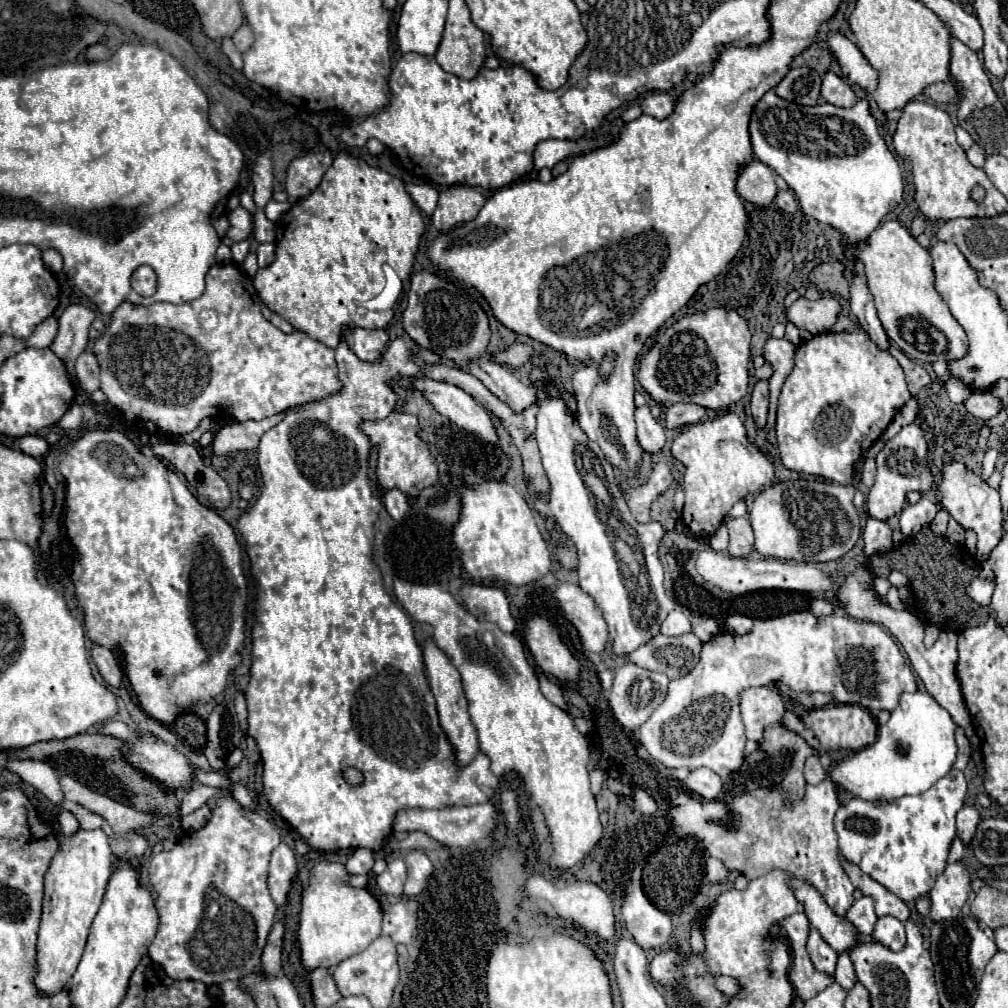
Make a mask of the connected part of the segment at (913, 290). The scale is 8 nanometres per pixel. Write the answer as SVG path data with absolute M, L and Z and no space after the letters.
M886 221L880 225L868 239L868 247L858 251L856 247L848 247L848 261L860 259L864 263L866 279L870 291L876 299L878 317L888 339L900 347L910 359L918 363L934 363L934 361L956 361L962 359L968 351L968 339L964 329L952 319L948 307L940 299L934 289L934 267L930 253L920 247L920 243L898 223Z

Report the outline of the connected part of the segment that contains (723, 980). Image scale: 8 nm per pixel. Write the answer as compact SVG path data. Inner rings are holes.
M723 975L718 976L715 979L715 983L716 983L716 988L728 996L735 995L739 990L737 981L732 977Z

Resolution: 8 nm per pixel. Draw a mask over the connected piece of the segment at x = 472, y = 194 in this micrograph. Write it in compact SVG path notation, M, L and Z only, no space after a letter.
M460 185L460 187L450 187L440 193L438 207L432 215L432 221L436 229L440 231L450 231L456 227L456 223L466 223L480 211L480 207L486 203L486 197L472 187Z

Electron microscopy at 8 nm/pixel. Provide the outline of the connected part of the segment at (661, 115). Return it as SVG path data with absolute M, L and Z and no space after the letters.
M650 93L644 101L642 101L642 111L650 117L656 119L666 119L674 107L676 107L676 99L670 93Z

